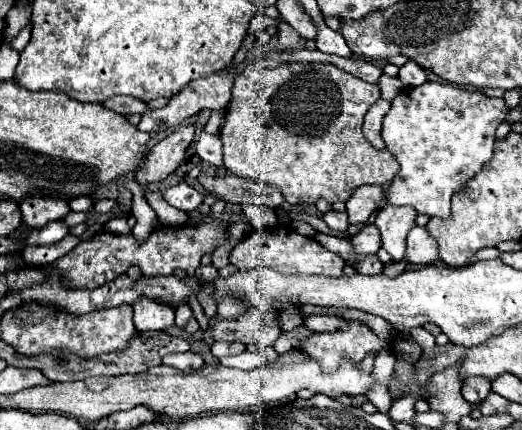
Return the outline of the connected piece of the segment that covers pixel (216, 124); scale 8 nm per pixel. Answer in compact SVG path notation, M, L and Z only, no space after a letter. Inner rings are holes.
M212 111L210 119L208 119L206 127L204 127L204 131L212 133L212 135L218 135L220 129L222 129L222 125L224 125L224 111Z

